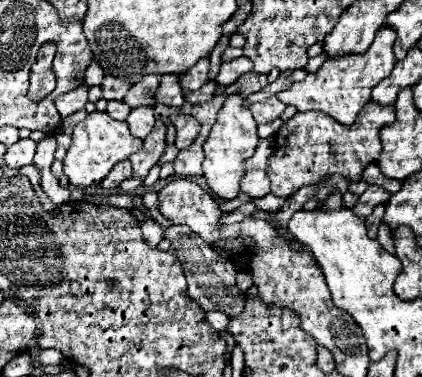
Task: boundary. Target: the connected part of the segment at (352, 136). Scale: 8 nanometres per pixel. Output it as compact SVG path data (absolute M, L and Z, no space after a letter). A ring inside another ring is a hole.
M372 101L364 105L352 127L340 125L330 115L324 115L320 111L296 113L278 129L278 145L274 145L272 159L268 159L268 177L272 181L272 193L282 199L288 199L300 187L318 183L322 177L334 173L346 177L348 181L360 181L366 165L376 163L382 151L380 129L384 125L390 125L394 119L394 107L378 107ZM280 139L284 147L280 147Z

